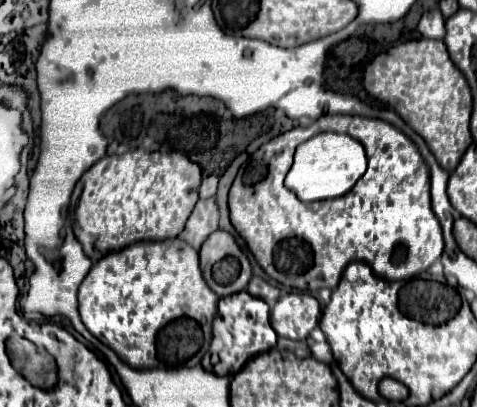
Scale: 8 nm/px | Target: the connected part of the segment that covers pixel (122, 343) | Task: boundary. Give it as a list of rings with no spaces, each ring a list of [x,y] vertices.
[[[214,198],[198,200],[180,238],[164,242],[138,242],[102,258],[84,278],[78,304],[84,326],[126,364],[134,368],[162,368],[158,358],[158,334],[170,322],[190,318],[194,326],[212,326],[218,296],[206,286],[198,266],[198,248],[218,230],[218,206]]]

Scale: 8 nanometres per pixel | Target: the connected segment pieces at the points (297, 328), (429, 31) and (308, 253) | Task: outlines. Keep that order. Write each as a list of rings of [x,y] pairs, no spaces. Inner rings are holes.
[[[286,294],[270,312],[270,322],[278,336],[290,340],[306,340],[318,326],[320,304],[310,294]]]
[[[438,8],[424,12],[420,18],[420,24],[418,24],[418,30],[426,38],[444,38],[444,16],[442,16],[442,12]]]
[[[334,114],[318,118],[308,128],[292,128],[290,132],[272,138],[252,154],[248,164],[240,168],[228,194],[228,206],[232,226],[244,238],[248,250],[254,254],[262,270],[276,282],[298,290],[334,290],[338,286],[340,272],[350,262],[366,262],[380,278],[386,280],[412,280],[420,272],[428,270],[432,262],[442,256],[444,250],[442,228],[438,226],[438,220],[430,206],[428,168],[422,162],[422,156],[418,154],[416,146],[400,130],[396,130],[384,120]],[[320,132],[342,132],[352,136],[354,140],[360,140],[360,144],[366,148],[368,170],[356,182],[356,186],[340,198],[300,202],[298,196],[284,186],[284,178],[292,166],[294,148]]]

